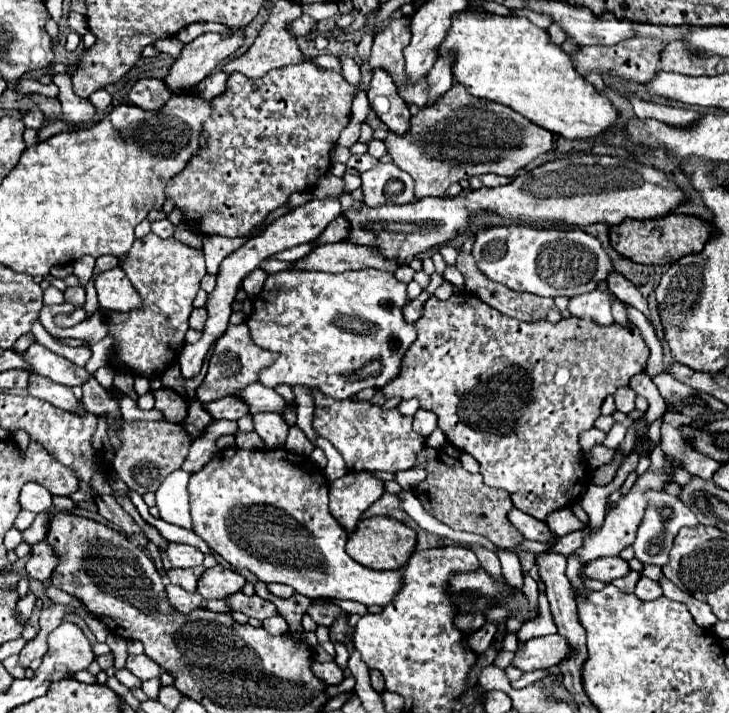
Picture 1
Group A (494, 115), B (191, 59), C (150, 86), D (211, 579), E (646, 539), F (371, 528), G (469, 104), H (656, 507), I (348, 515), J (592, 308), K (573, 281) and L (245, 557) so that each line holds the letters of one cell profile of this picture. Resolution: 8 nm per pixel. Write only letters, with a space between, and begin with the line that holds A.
A G
B
C
D
E H
F
I
J
K
L

